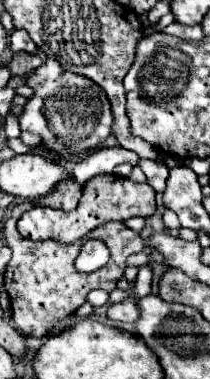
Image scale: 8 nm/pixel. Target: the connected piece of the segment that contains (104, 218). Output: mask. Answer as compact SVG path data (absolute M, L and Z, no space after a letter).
M96 175L84 185L82 199L74 211L32 207L18 219L16 227L18 233L30 241L56 241L62 245L72 245L102 223L126 221L130 217L150 217L154 215L154 211L156 211L156 193L148 183L134 183L128 177L116 175Z

